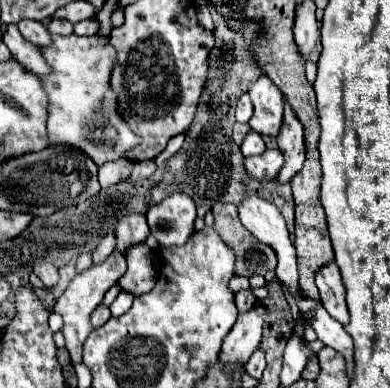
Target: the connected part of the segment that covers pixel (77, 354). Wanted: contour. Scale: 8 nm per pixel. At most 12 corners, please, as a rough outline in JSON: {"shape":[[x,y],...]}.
{"shape":[[112,252],[78,274],[52,312],[64,318],[70,362],[82,362],[90,314],[126,272]]}

